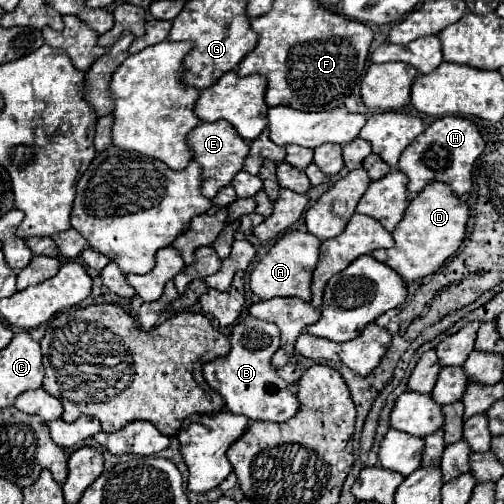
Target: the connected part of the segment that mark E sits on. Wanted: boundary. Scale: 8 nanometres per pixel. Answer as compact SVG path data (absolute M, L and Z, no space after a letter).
M228 121L200 123L186 137L192 151L192 159L202 167L202 195L212 199L220 187L228 185L232 177L242 169L242 161L248 153L248 141L244 141Z

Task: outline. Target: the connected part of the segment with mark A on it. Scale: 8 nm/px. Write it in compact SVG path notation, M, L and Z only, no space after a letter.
M286 231L252 269L250 291L260 299L300 297L304 301L310 301L310 277L318 261L318 249L320 249L320 239L314 237L312 233Z

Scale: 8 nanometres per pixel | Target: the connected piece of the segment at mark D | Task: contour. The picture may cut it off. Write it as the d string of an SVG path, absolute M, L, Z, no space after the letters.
M430 183L408 203L402 221L392 231L394 247L376 249L370 255L392 267L404 281L422 279L438 271L438 267L452 253L456 253L466 233L468 215L468 205L460 197L450 193L450 187L446 183Z

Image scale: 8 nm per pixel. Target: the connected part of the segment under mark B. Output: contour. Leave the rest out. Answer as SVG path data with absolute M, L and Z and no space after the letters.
M248 317L246 321L234 325L230 335L230 353L216 357L214 361L204 363L206 383L218 391L224 399L224 405L230 413L248 417L250 421L276 421L284 423L298 411L298 399L294 389L276 375L276 369L270 365L270 357L280 345L280 331L274 323Z

